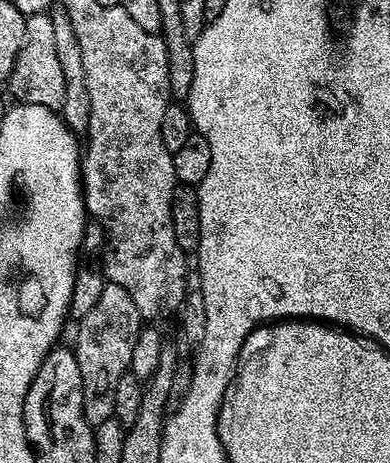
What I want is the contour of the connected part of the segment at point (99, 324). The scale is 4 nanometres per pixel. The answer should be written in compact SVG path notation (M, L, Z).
M108 282L102 288L102 296L94 303L94 308L86 312L86 316L79 319L76 330L76 359L78 360L78 372L82 372L82 384L84 385L84 415L86 420L93 424L113 417L114 392L112 389L122 380L122 376L129 373L131 353L134 350L135 341L142 329L142 319L138 308L134 308L134 300L130 300L130 292L126 288L118 288L118 284Z

